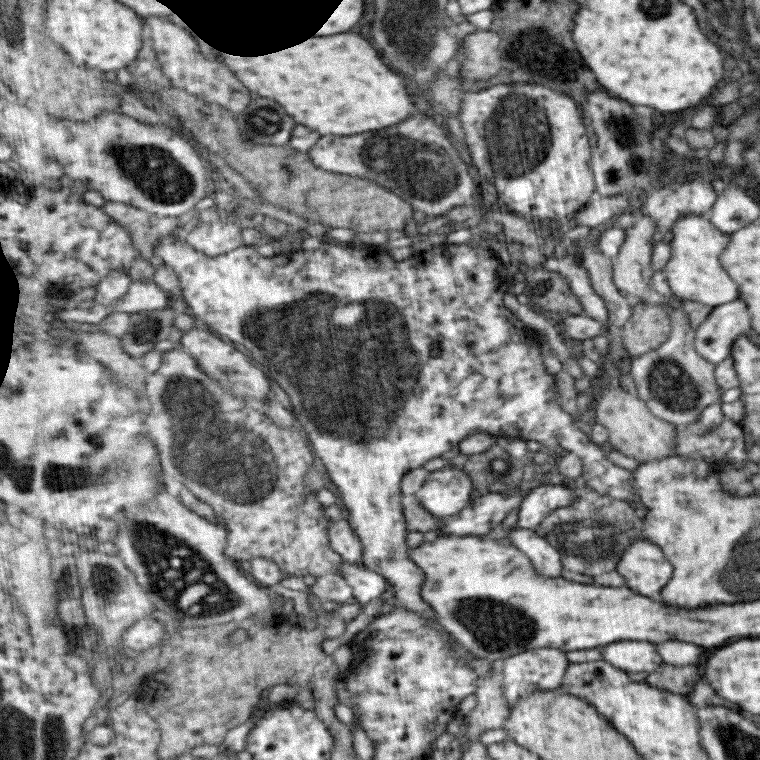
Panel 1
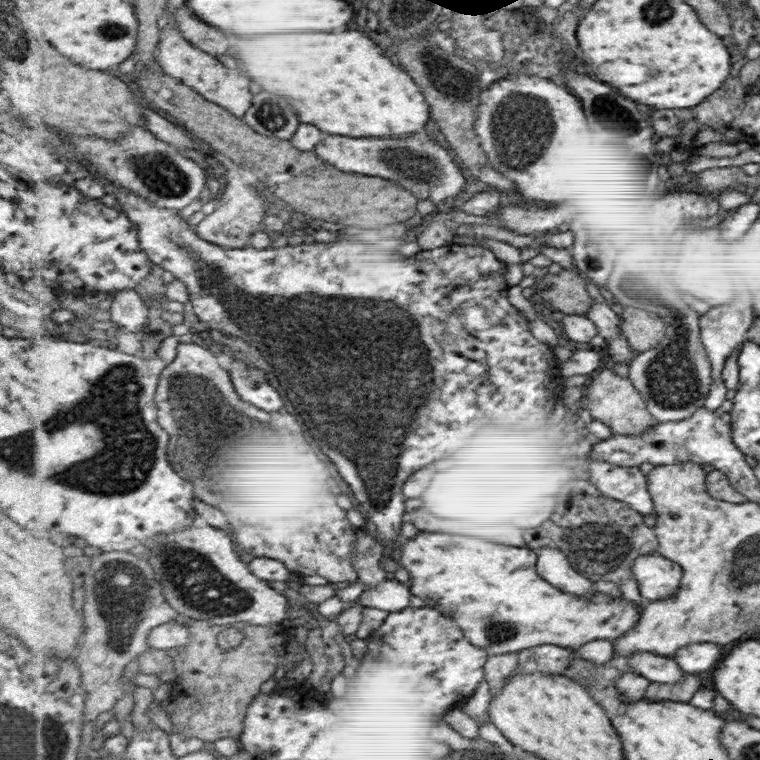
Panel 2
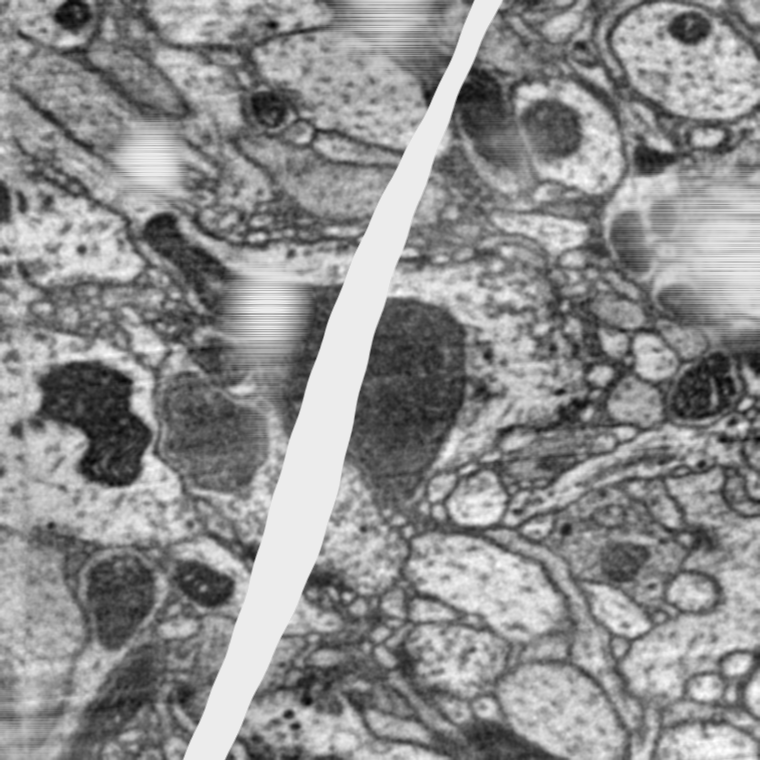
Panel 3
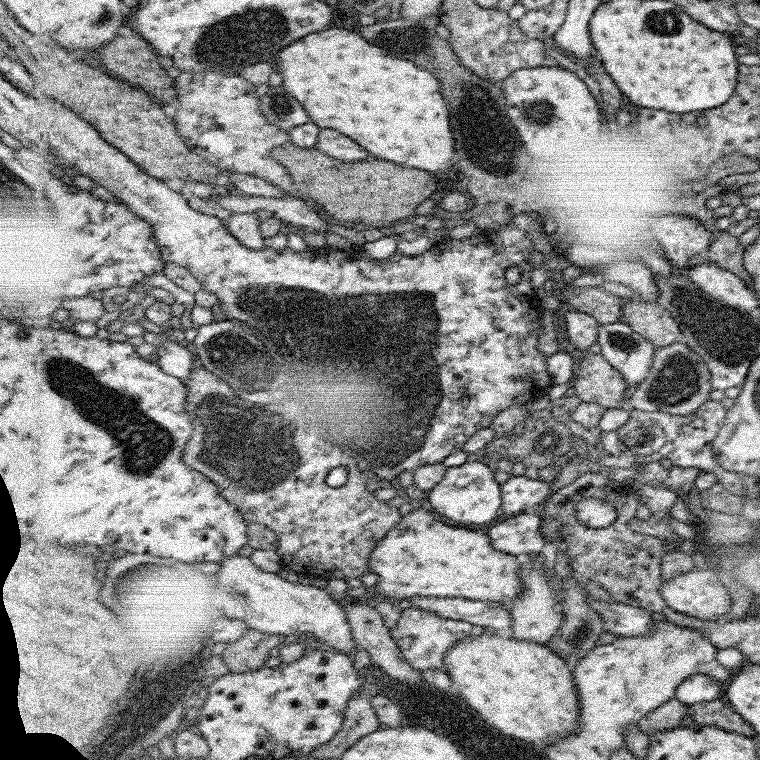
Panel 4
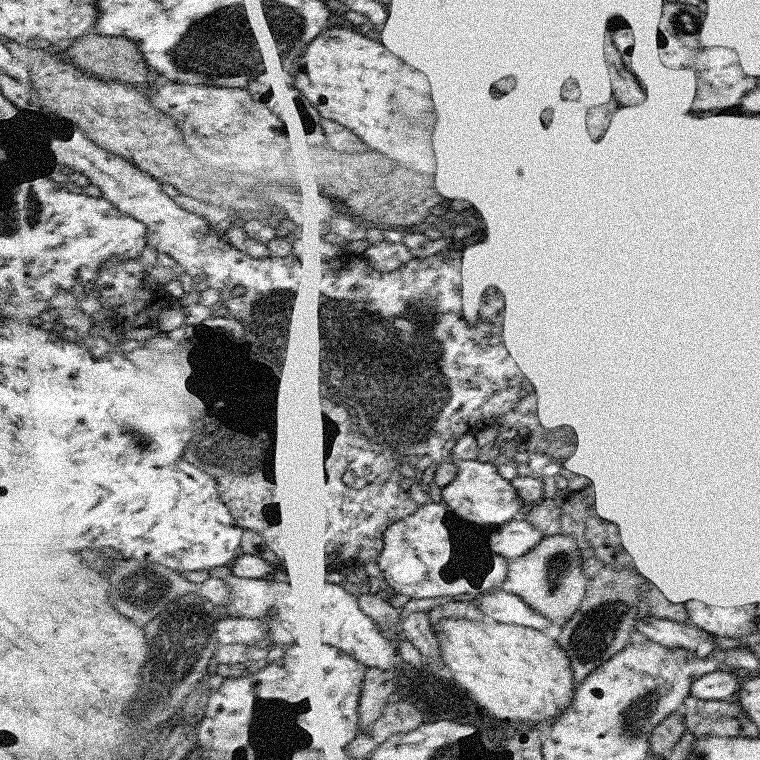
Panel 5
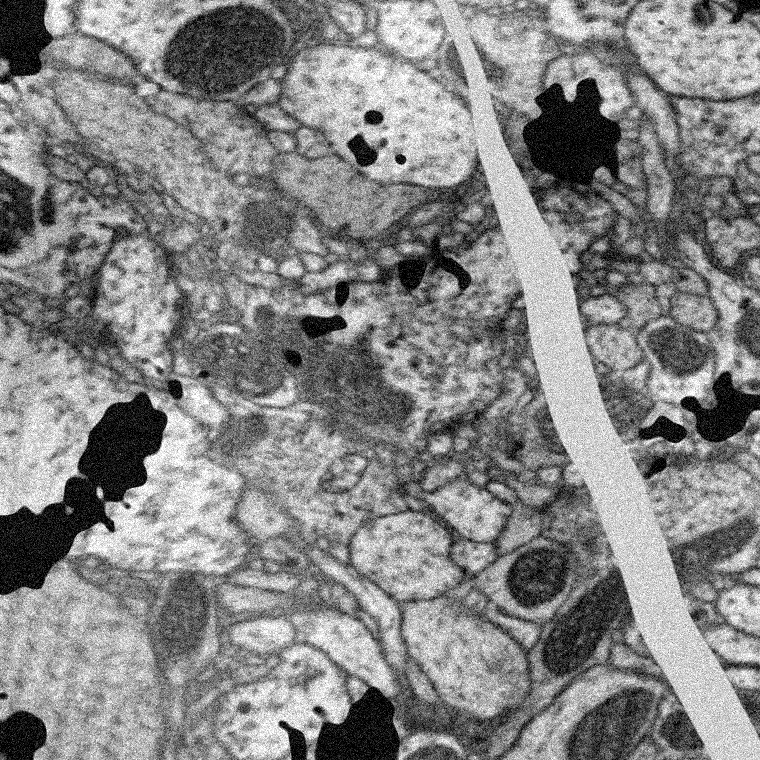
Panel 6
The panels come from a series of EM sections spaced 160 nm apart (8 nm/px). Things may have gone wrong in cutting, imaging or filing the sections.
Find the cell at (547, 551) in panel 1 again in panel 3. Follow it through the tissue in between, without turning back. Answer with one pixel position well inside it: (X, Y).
(616, 609)

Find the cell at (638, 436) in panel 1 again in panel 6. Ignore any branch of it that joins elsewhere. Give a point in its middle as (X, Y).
(620, 351)

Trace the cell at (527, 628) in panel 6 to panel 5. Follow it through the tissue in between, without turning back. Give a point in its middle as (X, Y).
(501, 606)

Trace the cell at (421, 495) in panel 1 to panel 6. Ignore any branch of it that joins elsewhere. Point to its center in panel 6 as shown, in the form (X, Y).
(475, 513)

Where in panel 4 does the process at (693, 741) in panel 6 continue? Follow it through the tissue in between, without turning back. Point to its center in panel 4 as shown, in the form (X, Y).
(712, 713)

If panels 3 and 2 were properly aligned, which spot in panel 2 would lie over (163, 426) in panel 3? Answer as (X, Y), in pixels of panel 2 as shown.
(183, 433)

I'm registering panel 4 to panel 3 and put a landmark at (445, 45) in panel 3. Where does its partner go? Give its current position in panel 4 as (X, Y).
(452, 48)

